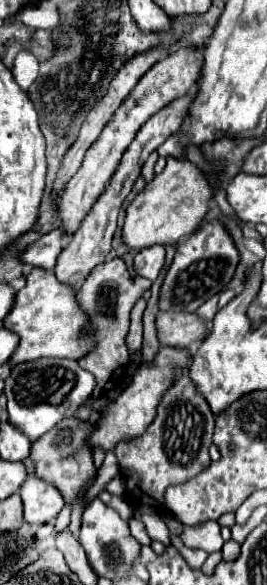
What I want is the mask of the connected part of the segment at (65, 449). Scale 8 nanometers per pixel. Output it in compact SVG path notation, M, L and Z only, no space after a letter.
M67 418L63 422L59 422L59 426L55 426L55 430L49 430L43 438L39 438L33 446L31 446L31 458L35 462L37 468L37 476L43 478L45 482L53 484L61 494L65 504L71 506L71 524L69 524L69 532L73 536L79 534L81 528L81 514L87 506L87 502L83 500L87 486L95 480L97 470L93 466L93 454L91 450L87 450L83 446L85 438L87 438L87 430L91 430L93 422L79 422L77 418Z

